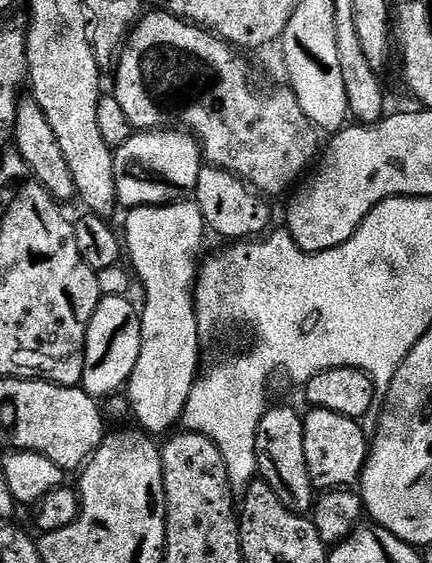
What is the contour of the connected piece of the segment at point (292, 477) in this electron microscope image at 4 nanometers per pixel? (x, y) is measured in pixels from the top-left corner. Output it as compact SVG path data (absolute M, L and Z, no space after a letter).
M271 404L267 408L256 431L256 459L257 476L266 481L272 491L276 491L276 499L280 499L280 503L284 503L284 507L288 507L293 513L309 514L316 500L316 490L308 475L308 459L304 459L304 417L301 412L298 414L290 405Z

